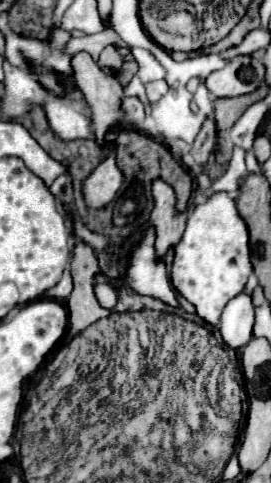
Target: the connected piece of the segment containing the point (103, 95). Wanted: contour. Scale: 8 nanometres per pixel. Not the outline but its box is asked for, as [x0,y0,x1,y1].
[71,51,125,144]

